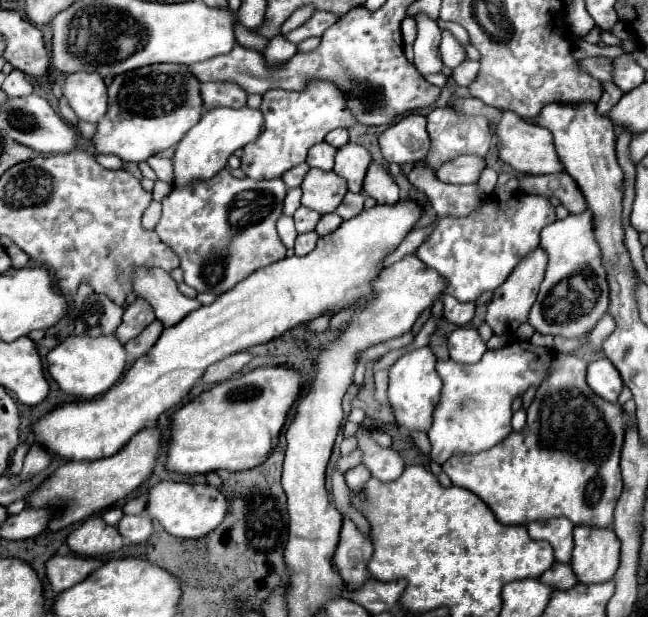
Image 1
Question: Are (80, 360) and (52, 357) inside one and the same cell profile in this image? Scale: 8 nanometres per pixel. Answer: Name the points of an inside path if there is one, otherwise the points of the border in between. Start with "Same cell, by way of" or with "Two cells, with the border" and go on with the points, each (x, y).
Same cell, by way of (66, 358)

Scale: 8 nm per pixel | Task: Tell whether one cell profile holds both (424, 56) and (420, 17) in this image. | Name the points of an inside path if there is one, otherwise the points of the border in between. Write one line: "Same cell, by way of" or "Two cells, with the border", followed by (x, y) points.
Same cell, by way of (427, 37)

